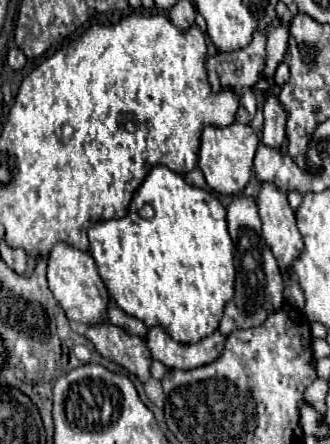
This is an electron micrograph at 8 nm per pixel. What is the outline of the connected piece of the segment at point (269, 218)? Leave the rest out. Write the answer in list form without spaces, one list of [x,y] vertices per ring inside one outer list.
[[[263,182],[259,188],[257,206],[263,224],[263,238],[283,270],[293,264],[303,248],[301,234],[295,226],[295,210],[291,208],[287,194],[269,182]]]

